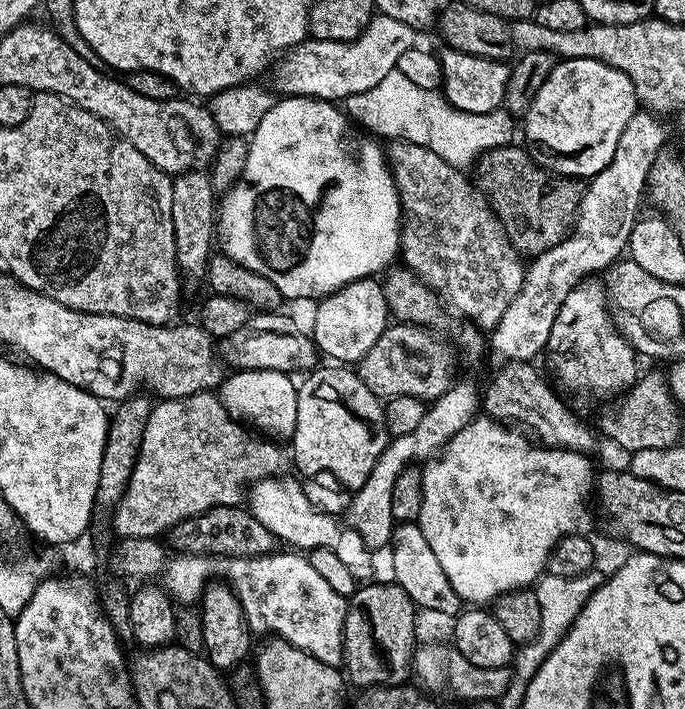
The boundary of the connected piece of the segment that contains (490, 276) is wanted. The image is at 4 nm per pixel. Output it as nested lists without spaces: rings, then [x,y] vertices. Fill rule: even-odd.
[[[407,142],[389,144],[392,145],[387,145],[386,155],[392,176],[396,179],[396,188],[400,191],[403,263],[424,280],[451,311],[453,308],[458,315],[465,316],[465,321],[481,330],[496,328],[510,302],[514,302],[522,290],[526,267],[520,253],[510,242],[504,224],[497,218],[488,197],[478,191],[477,185],[471,179],[468,181],[461,169],[438,158],[434,150]]]

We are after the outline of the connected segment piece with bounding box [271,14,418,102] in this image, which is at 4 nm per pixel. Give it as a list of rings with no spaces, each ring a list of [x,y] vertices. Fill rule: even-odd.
[[[376,14],[356,40],[338,42],[309,38],[275,61],[271,69],[275,91],[284,96],[313,96],[316,100],[343,102],[350,94],[362,94],[370,90],[370,86],[378,86],[386,74],[397,71],[402,54],[417,47],[416,36],[417,29],[406,26],[406,22]]]

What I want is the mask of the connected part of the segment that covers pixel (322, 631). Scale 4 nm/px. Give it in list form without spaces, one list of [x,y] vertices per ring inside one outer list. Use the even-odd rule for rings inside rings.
[[[277,550],[266,556],[236,558],[229,564],[227,583],[235,590],[253,633],[272,632],[268,634],[309,652],[331,668],[343,665],[348,601],[315,572],[307,555],[296,550]]]

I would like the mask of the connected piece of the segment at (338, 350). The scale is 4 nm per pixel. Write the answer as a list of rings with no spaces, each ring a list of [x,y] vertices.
[[[379,279],[355,280],[342,286],[337,292],[323,297],[315,305],[316,317],[312,320],[311,335],[321,353],[329,356],[329,361],[344,366],[355,365],[382,338],[390,323],[384,285]]]

